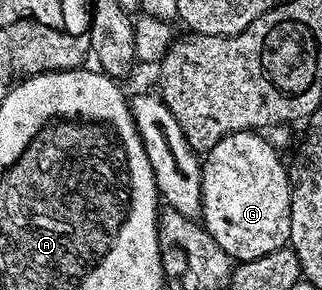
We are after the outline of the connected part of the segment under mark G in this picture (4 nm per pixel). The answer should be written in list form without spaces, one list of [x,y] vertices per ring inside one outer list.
[[[260,131],[232,132],[224,136],[214,148],[204,153],[201,166],[201,215],[203,226],[219,242],[219,246],[234,261],[263,258],[271,250],[279,250],[289,243],[291,230],[291,198],[289,197],[289,174],[281,165],[278,149],[273,147]]]

